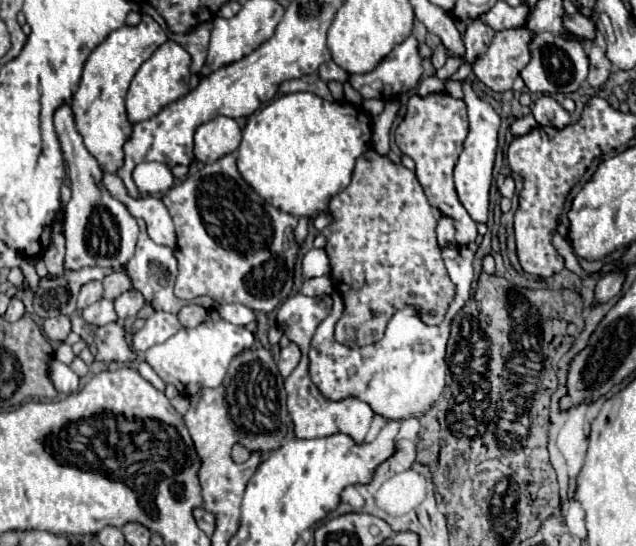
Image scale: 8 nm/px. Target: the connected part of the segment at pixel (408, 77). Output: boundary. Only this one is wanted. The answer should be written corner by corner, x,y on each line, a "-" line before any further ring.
409,36
397,44
371,72
349,74
349,84
363,98
387,98
393,94
409,92
417,86
423,74
421,58
417,54
417,40

